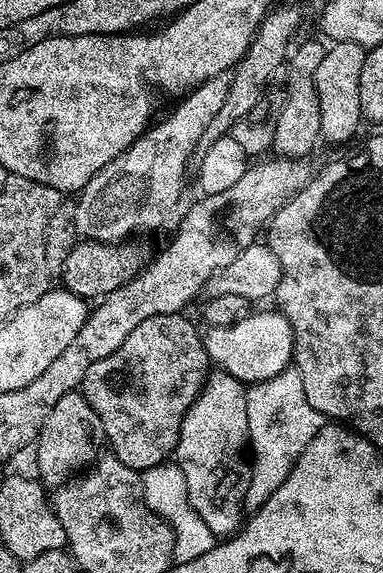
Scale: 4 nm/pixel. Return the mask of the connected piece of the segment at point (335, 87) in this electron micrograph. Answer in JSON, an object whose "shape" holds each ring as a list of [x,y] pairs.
{"shape":[[[334,42],[328,48],[325,59],[317,67],[317,103],[321,105],[322,140],[343,145],[363,121],[361,111],[361,67],[367,50],[357,43]]]}

